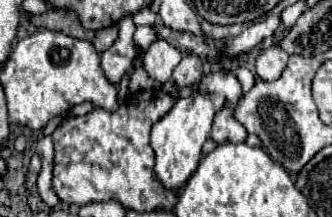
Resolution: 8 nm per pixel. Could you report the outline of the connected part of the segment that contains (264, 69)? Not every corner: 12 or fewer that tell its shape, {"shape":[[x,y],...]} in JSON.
{"shape":[[279,46],[261,50],[257,76],[277,80],[289,54]]}

